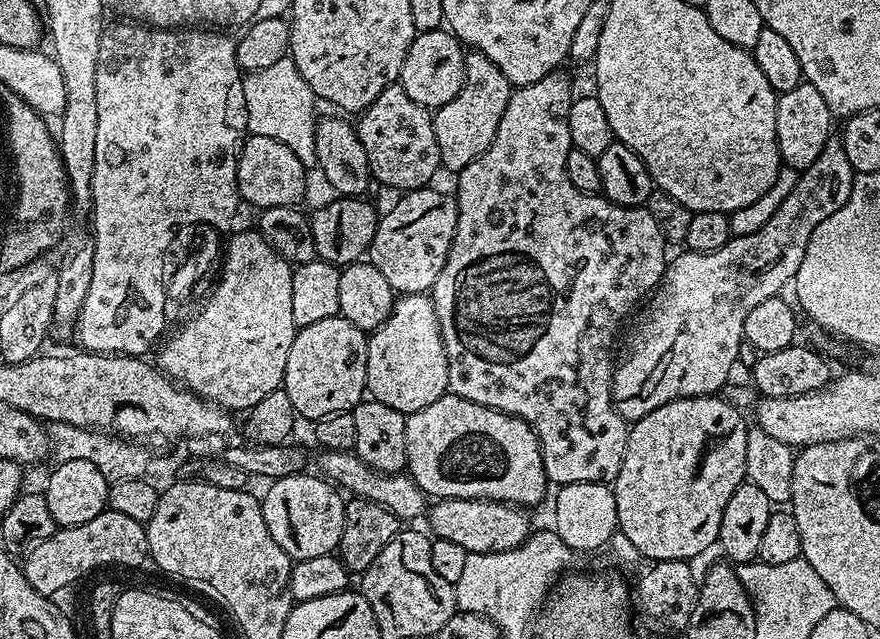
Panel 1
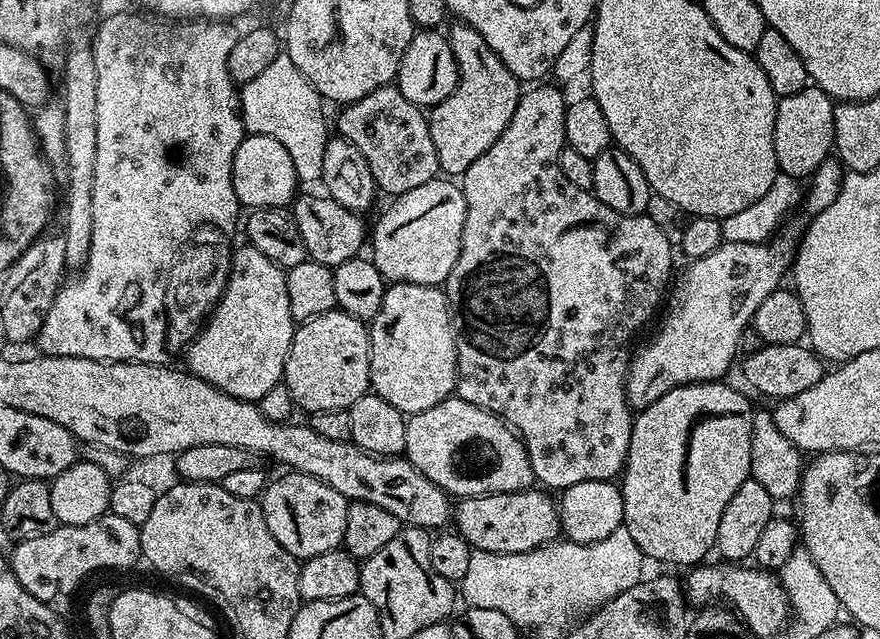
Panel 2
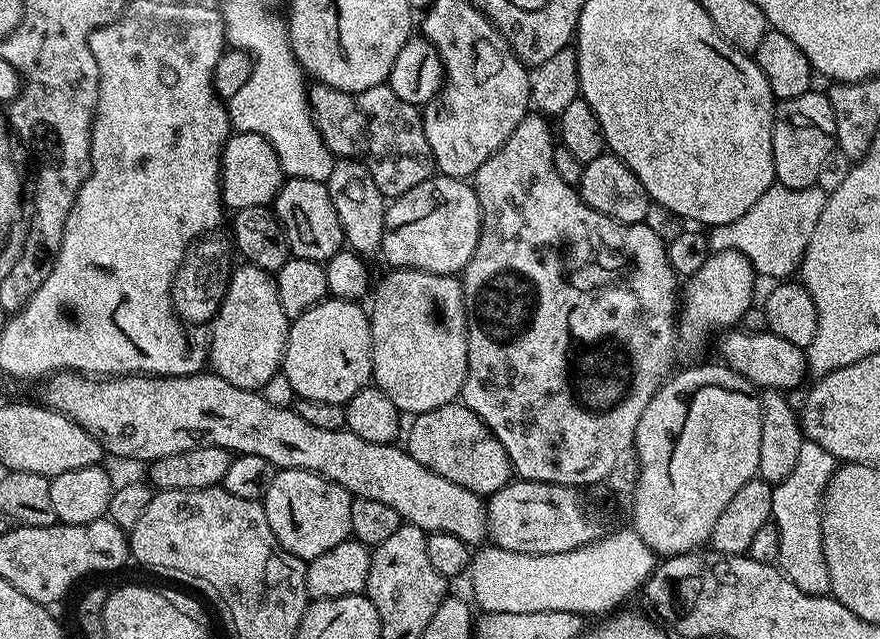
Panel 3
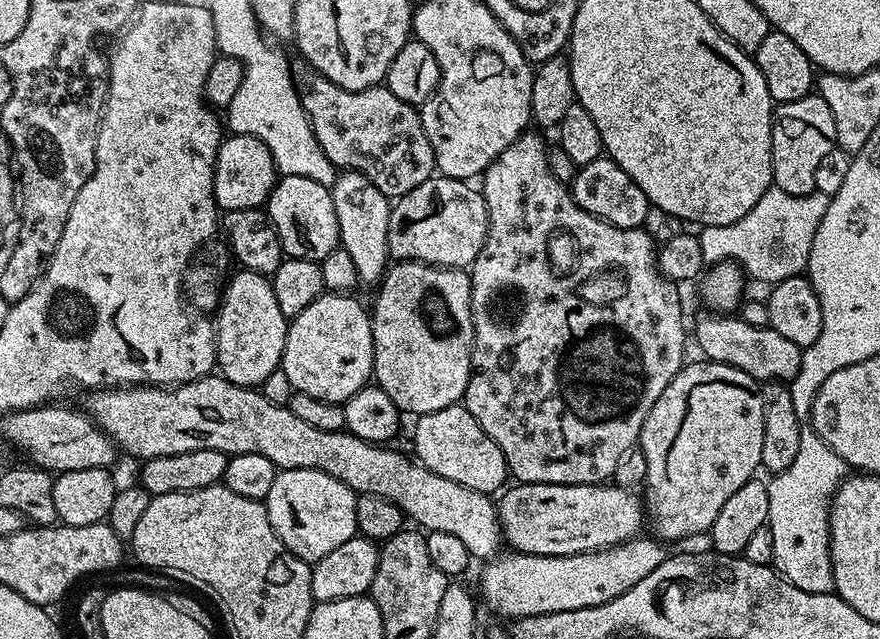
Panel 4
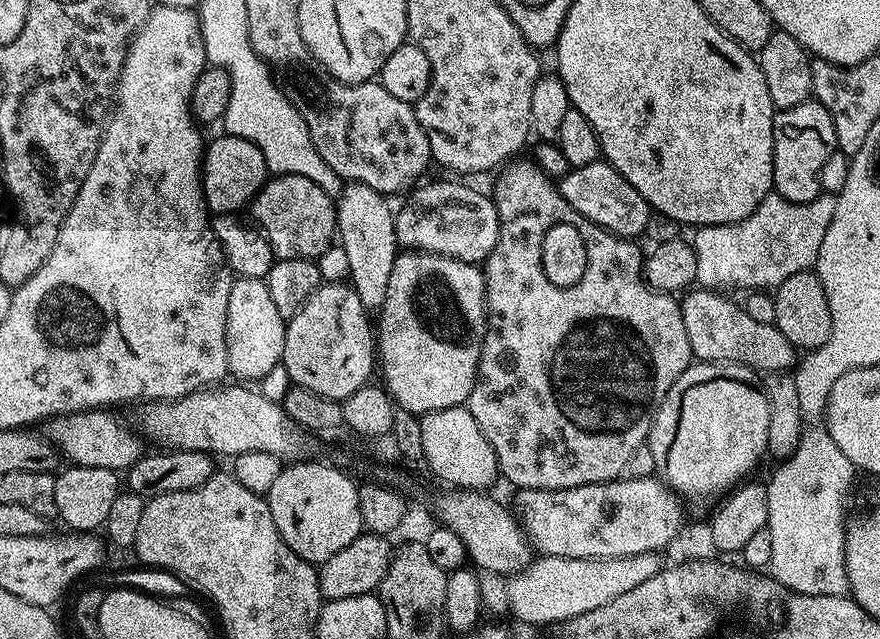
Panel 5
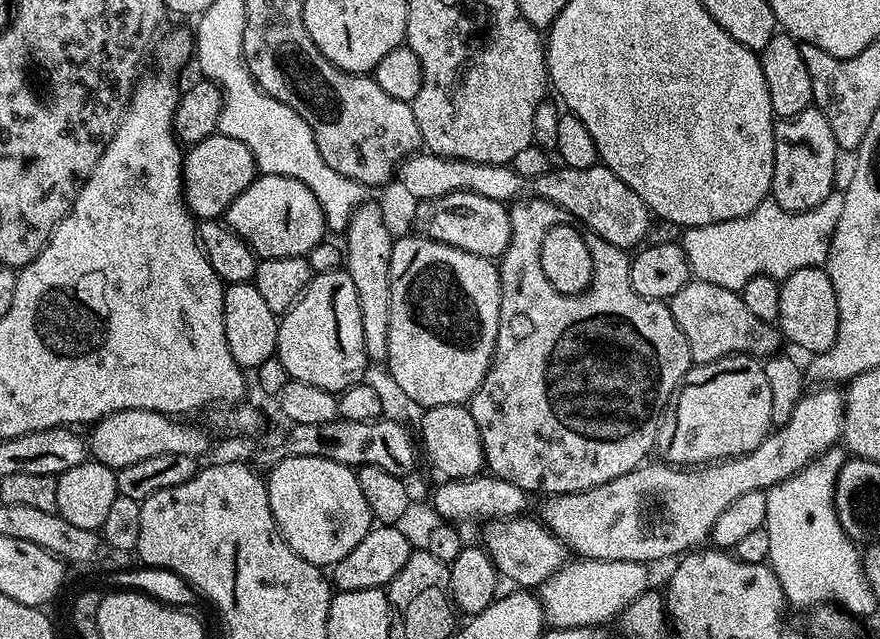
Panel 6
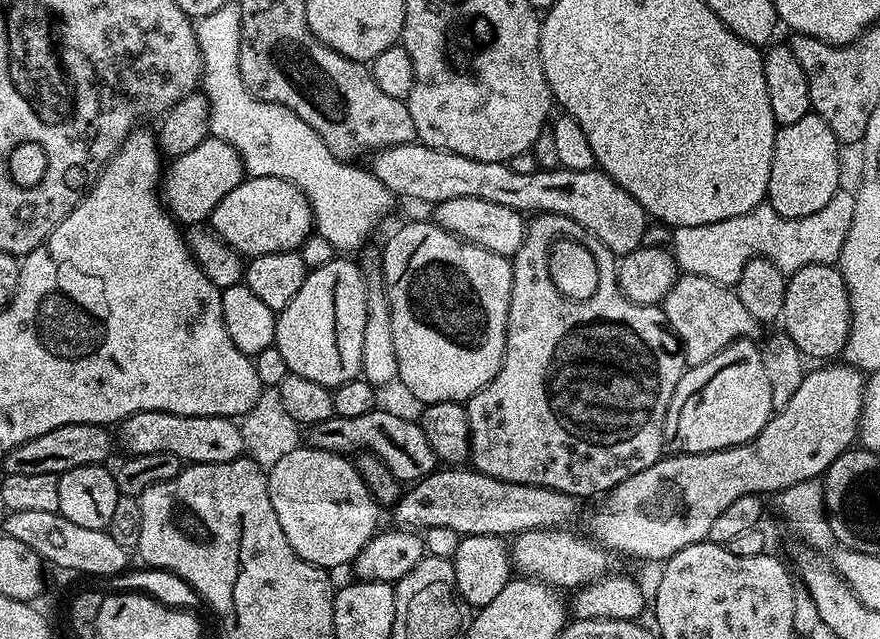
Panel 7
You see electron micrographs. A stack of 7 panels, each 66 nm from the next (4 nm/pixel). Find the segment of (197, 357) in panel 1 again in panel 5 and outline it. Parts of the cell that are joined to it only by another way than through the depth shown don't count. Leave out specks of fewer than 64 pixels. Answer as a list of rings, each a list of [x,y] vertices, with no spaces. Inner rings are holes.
[[[245,276],[235,281],[237,284],[232,289],[227,289],[228,305],[224,329],[226,330],[226,358],[228,359],[229,373],[240,382],[259,382],[274,366],[281,363],[284,354],[284,330],[286,317],[278,314],[274,302],[270,302],[270,294],[263,279],[254,276]]]

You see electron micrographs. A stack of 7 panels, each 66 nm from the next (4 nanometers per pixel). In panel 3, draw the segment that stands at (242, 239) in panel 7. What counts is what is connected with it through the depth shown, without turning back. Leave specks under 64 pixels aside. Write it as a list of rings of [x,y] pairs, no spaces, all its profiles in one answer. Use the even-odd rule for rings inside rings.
[[[285,179],[284,185],[274,201],[274,211],[284,233],[288,236],[288,246],[292,256],[327,262],[334,254],[338,254],[345,247],[344,226],[334,210],[334,202],[328,197],[327,183],[319,184],[313,180]]]

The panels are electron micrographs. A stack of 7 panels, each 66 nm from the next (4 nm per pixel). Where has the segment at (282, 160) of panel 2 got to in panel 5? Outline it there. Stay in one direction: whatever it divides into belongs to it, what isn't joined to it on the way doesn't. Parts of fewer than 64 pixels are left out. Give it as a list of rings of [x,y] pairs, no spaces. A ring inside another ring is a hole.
[[[220,134],[213,144],[211,141],[205,147],[202,161],[204,203],[207,204],[209,213],[236,214],[243,204],[245,207],[259,194],[269,176],[266,158],[262,158],[262,150],[258,150],[254,142],[246,138]]]

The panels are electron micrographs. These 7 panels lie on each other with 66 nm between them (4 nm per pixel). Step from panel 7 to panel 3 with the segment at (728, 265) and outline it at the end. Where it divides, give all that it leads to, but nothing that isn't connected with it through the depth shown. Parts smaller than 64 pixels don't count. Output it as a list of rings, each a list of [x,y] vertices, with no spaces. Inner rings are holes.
[[[775,183],[770,186],[770,190],[766,190],[766,194],[762,194],[762,198],[758,198],[758,202],[754,202],[754,206],[750,206],[750,210],[746,210],[746,214],[742,214],[742,218],[738,218],[729,224],[715,225],[707,233],[708,246],[712,252],[734,251],[741,252],[752,263],[752,267],[756,269],[761,277],[773,276],[773,281],[780,282],[797,271],[800,267],[800,260],[804,256],[804,251],[810,240],[810,234],[814,232],[814,226],[818,226],[818,218],[824,209],[824,201],[826,192],[820,189],[820,186],[810,188],[787,188],[781,184]]]

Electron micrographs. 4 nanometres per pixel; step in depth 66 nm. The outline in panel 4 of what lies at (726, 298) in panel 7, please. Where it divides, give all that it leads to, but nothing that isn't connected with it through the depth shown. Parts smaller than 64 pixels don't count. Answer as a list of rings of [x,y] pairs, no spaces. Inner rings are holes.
[[[704,314],[696,324],[696,344],[704,351],[703,359],[717,364],[729,364],[746,374],[750,374],[758,382],[790,382],[798,374],[802,366],[802,349],[794,342],[782,338],[773,328],[752,326],[736,314]]]

